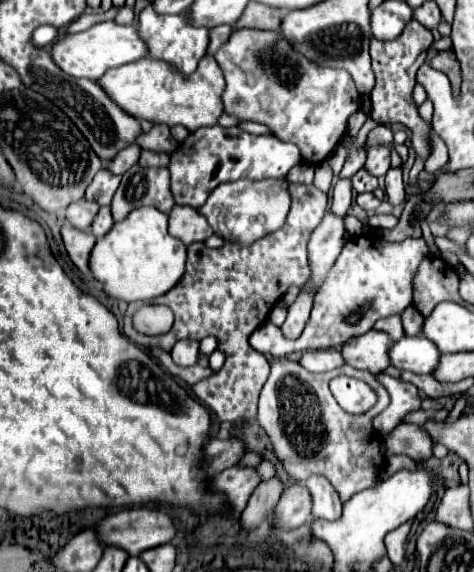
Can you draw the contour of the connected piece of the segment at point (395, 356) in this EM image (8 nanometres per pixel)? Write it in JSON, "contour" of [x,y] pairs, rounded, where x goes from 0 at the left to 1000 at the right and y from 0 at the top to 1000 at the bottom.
{"contour":[[[848,589],[823,607],[823,635],[835,645],[857,645],[882,656],[916,652],[928,635],[928,614],[899,589]]]}

